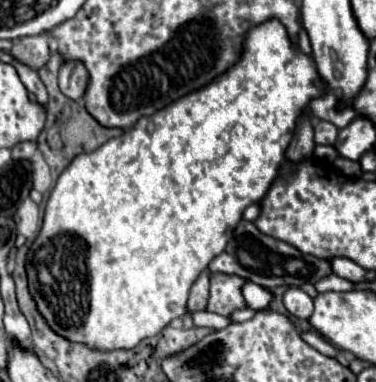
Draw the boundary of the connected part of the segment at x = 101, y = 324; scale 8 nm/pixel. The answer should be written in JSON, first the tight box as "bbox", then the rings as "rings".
{"bbox":[26,20,322,352],"rings":[[[268,20],[260,26],[254,26],[246,34],[246,44],[242,52],[242,60],[226,76],[220,76],[214,80],[214,84],[208,84],[206,88],[192,92],[190,96],[184,96],[182,100],[176,100],[170,104],[170,108],[164,108],[162,112],[156,112],[152,116],[142,116],[138,124],[132,130],[124,130],[122,136],[108,140],[98,150],[90,154],[78,154],[70,166],[58,176],[54,190],[50,192],[50,198],[46,202],[44,212],[44,224],[38,234],[38,238],[32,242],[28,256],[26,256],[26,274],[28,274],[28,290],[32,300],[36,302],[38,314],[44,318],[44,322],[54,330],[58,336],[86,344],[88,348],[108,352],[108,350],[132,350],[136,348],[144,338],[156,336],[162,328],[166,328],[172,320],[180,318],[182,312],[186,312],[186,300],[188,290],[194,284],[194,280],[208,268],[214,256],[218,256],[238,222],[242,220],[242,212],[246,206],[256,204],[262,200],[262,196],[268,192],[272,180],[278,174],[278,168],[284,160],[284,152],[292,140],[294,134],[294,122],[298,118],[298,112],[308,106],[310,98],[316,98],[322,94],[322,80],[314,68],[314,62],[310,56],[304,56],[288,38],[286,28],[278,20]]]}

